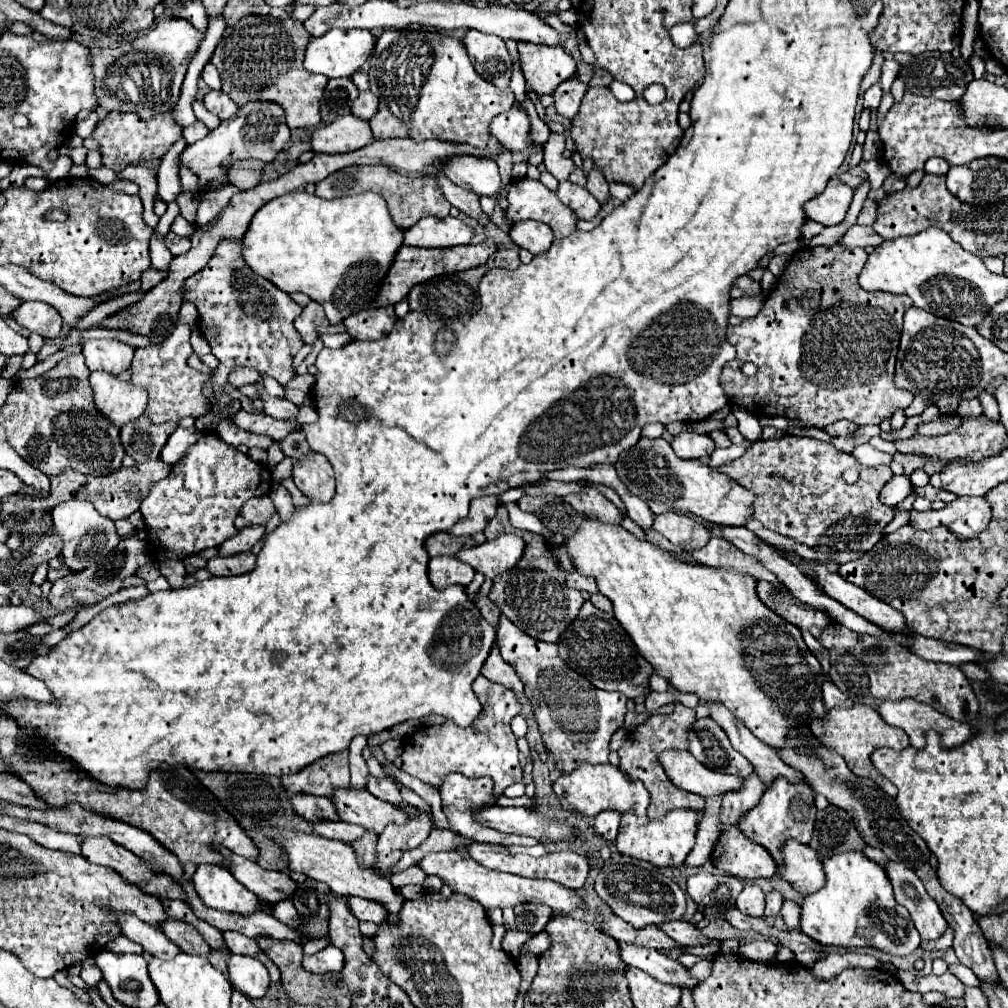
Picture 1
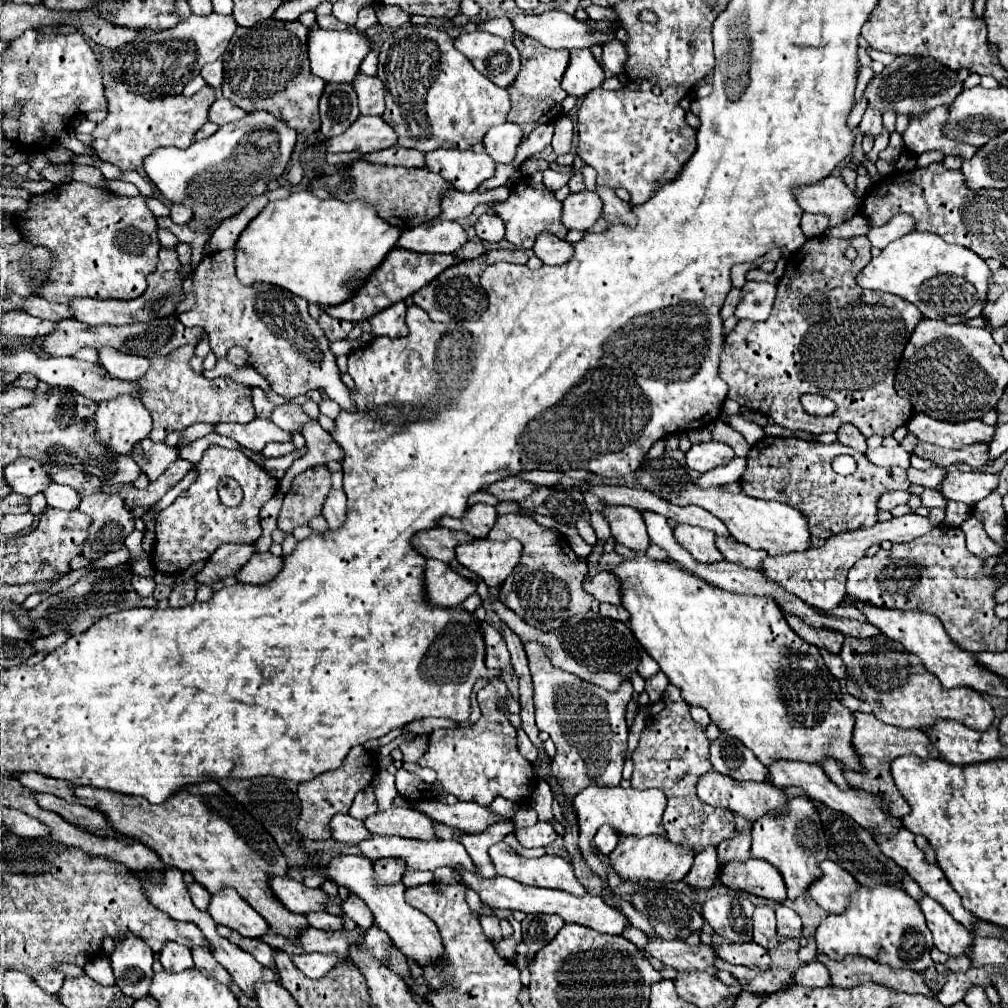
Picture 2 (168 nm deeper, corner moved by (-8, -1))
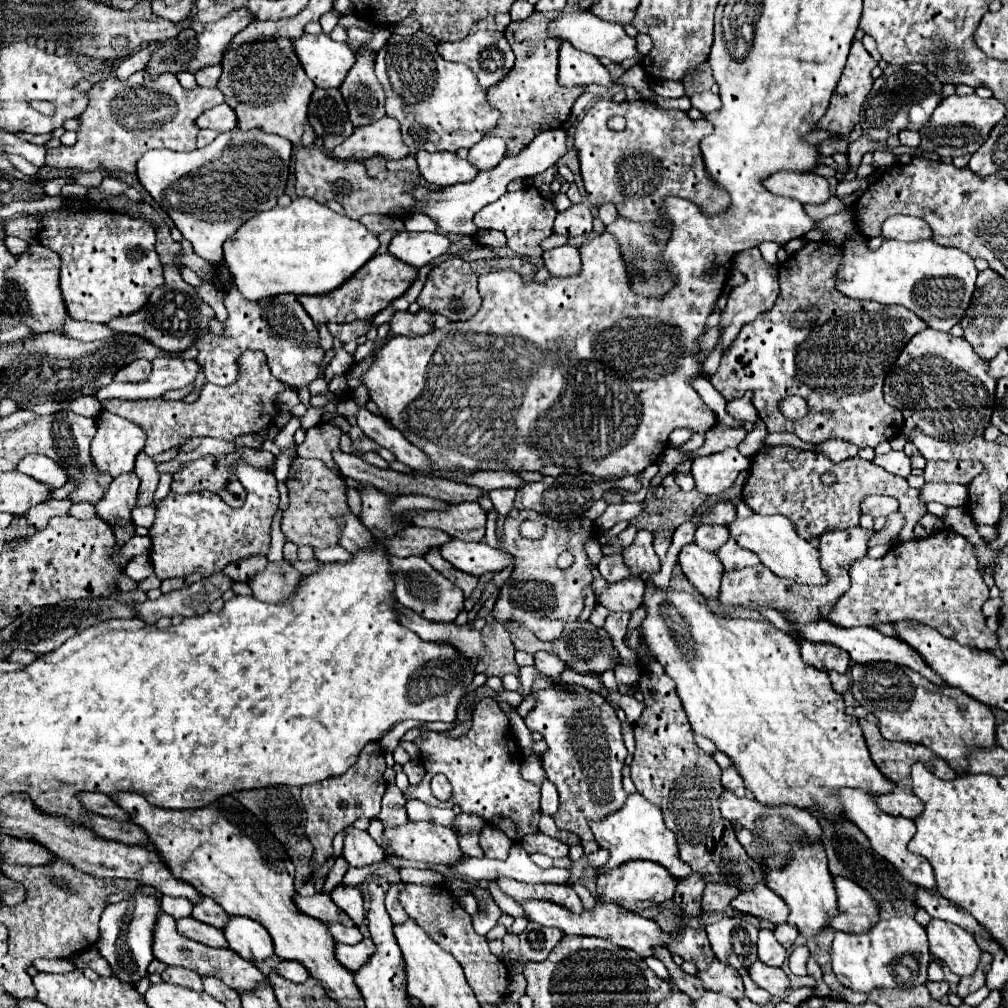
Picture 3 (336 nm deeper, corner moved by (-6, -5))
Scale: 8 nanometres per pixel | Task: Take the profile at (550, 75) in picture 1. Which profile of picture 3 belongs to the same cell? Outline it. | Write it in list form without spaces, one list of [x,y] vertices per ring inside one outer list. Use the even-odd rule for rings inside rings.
[[[534,12],[526,20],[510,22],[506,28],[506,40],[516,54],[514,68],[506,78],[488,90],[488,102],[502,112],[498,126],[490,132],[502,136],[508,142],[508,154],[518,154],[522,148],[534,140],[536,132],[562,126],[576,98],[582,94],[582,88],[564,88],[558,84],[558,46],[560,40],[546,36],[548,18],[540,12]]]

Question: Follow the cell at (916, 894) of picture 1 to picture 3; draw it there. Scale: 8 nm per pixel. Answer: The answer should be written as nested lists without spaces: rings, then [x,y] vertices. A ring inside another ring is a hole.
[[[932,918],[926,926],[930,952],[934,958],[942,960],[954,974],[970,976],[980,962],[980,946],[974,936],[964,928]]]

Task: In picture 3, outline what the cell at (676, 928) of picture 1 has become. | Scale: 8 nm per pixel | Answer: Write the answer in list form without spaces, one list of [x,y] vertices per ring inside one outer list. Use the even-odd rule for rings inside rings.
[[[756,960],[752,966],[746,968],[750,978],[764,990],[768,990],[772,996],[782,996],[784,990],[790,986],[788,976],[782,972],[782,968],[770,968],[768,964],[762,964]]]

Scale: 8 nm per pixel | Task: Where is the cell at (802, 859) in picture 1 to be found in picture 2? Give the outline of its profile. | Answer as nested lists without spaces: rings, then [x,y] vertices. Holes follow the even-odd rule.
[[[824,860],[820,864],[820,868],[824,872],[824,876],[820,880],[816,880],[816,884],[812,884],[810,896],[828,914],[840,914],[848,908],[850,896],[858,888],[856,880],[832,860]]]

